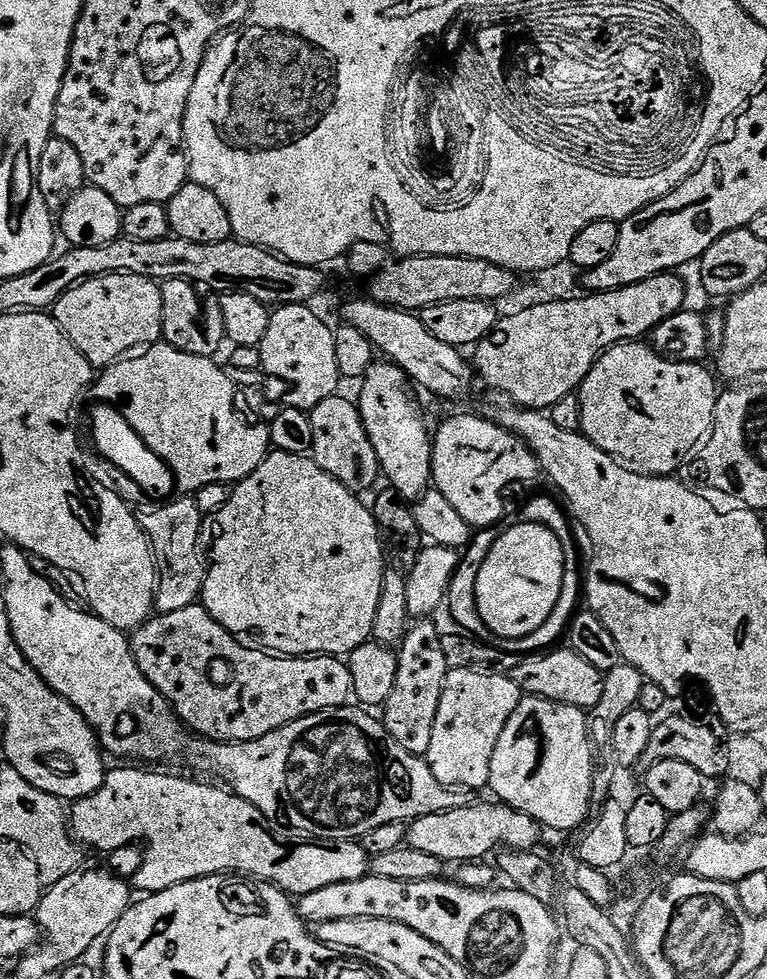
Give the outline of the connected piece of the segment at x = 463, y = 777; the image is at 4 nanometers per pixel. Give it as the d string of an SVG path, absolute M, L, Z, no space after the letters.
M453 667L449 671L442 702L438 702L438 718L434 718L434 734L430 738L427 762L434 778L453 790L482 790L488 788L490 762L494 746L506 730L506 722L518 710L522 693L511 675L499 676L496 670Z

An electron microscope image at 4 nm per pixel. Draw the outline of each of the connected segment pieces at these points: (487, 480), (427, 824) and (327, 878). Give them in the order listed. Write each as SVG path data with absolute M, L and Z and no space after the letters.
M483 415L452 416L435 430L432 441L432 484L435 491L445 496L454 510L466 518L473 529L485 529L499 525L504 519L504 491L511 484L528 484L535 476L541 475L540 464L536 455L528 449L514 434L498 427L493 420L485 420Z
M473 802L446 810L438 814L423 815L422 818L411 821L408 827L407 843L409 847L425 851L432 857L445 862L480 862L487 852L495 853L499 849L512 848L514 851L531 852L540 840L542 826L530 814L515 812L507 804L491 802L479 804Z
M120 766L107 773L102 782L102 786L94 794L83 796L81 800L75 801L70 808L70 832L81 845L85 844L88 848L97 848L100 852L116 852L119 848L124 848L127 844L132 844L135 840L145 840L148 849L144 852L144 861L140 864L140 869L136 872L135 887L141 888L141 893L151 894L161 892L175 884L181 884L187 880L200 880L203 876L218 876L224 873L243 874L248 878L255 878L264 881L265 884L272 884L282 892L287 892L293 898L299 898L310 894L313 890L322 890L322 886L334 886L334 882L354 882L358 878L369 875L370 854L364 849L363 843L355 840L327 840L318 838L314 834L306 834L297 828L288 827L287 823L279 820L266 818L262 810L258 810L250 802L246 802L242 797L227 787L215 788L212 784L199 784L196 780L187 780L184 776L167 776L164 772L143 772L140 766Z

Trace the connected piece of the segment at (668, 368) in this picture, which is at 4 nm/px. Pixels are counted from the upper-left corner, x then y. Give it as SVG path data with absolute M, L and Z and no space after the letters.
M644 342L615 344L615 346L609 348L608 351L602 353L596 359L596 364L578 389L580 405L582 406L582 426L580 427L580 432L587 440L594 442L594 446L598 446L603 452L610 454L615 460L619 460L621 464L631 468L633 472L641 472L644 476L672 476L679 473L676 471L687 462L688 455L692 451L695 453L707 441L712 430L712 419L716 416L716 398L718 395L718 387L716 388L717 377L715 375L712 377L703 368L704 366L700 362L670 360L667 356L660 355L655 348Z

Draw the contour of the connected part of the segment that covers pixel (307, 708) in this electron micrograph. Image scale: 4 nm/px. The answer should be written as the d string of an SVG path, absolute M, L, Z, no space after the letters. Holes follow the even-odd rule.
M200 602L186 606L182 610L153 615L130 636L134 662L138 662L138 670L142 670L148 681L167 698L176 715L180 717L181 724L191 729L197 737L207 738L213 742L245 744L262 738L303 716L331 708L342 708L349 703L353 695L352 675L347 663L341 657L323 654L282 656L260 646L247 648L240 640L243 639L226 631ZM211 660L228 661L231 676L225 688L214 686L214 682L210 682L208 664Z

